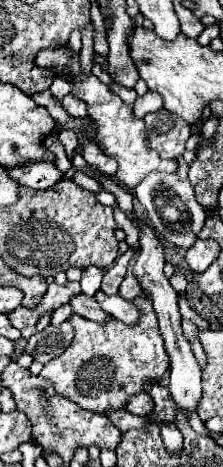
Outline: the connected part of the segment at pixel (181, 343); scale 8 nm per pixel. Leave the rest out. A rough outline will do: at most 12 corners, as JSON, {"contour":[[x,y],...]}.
{"contour":[[139,219],[135,277],[151,297],[183,415],[201,401],[201,369],[181,327],[159,239]]}

